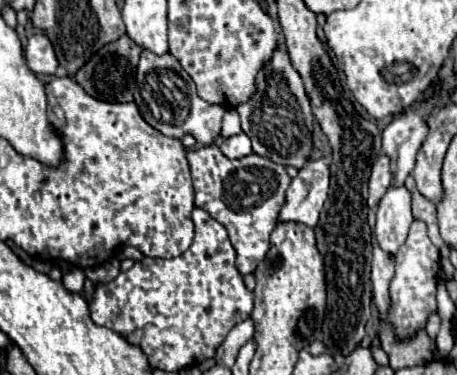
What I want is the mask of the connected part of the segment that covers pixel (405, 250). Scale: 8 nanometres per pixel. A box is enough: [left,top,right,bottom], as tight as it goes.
[388,221,440,337]

